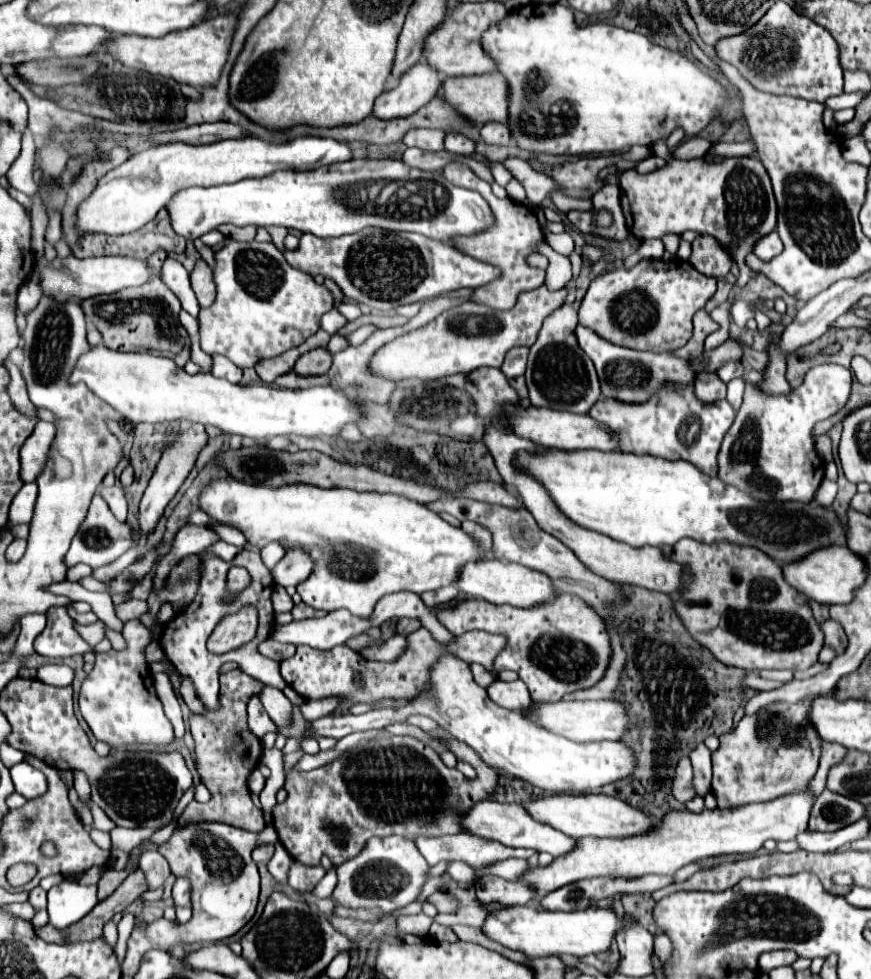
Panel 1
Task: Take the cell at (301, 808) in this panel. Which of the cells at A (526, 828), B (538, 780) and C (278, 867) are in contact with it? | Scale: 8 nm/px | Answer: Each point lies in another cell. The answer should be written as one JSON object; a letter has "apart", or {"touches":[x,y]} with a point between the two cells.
{"A":{"touches":[467,810]},"B":{"touches":[494,770]},"C":{"touches":[286,850]}}

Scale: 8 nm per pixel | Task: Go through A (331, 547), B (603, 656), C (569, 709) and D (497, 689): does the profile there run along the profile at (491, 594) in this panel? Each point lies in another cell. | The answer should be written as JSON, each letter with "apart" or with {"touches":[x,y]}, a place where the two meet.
{"A":{"touches":[468,562]},"B":{"touches":[511,604]},"C":"apart","D":"apart"}

